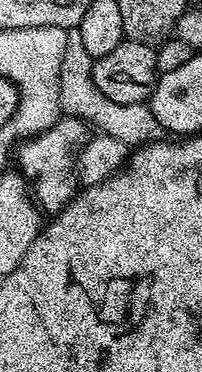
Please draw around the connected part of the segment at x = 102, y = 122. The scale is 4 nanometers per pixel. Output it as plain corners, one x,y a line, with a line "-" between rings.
80,27
66,29
67,46
60,63
60,106
65,116
73,116
93,125
102,135
119,138
126,146
139,146
150,141
157,131
153,109
148,103
117,103
107,98
93,80
94,57
83,45

